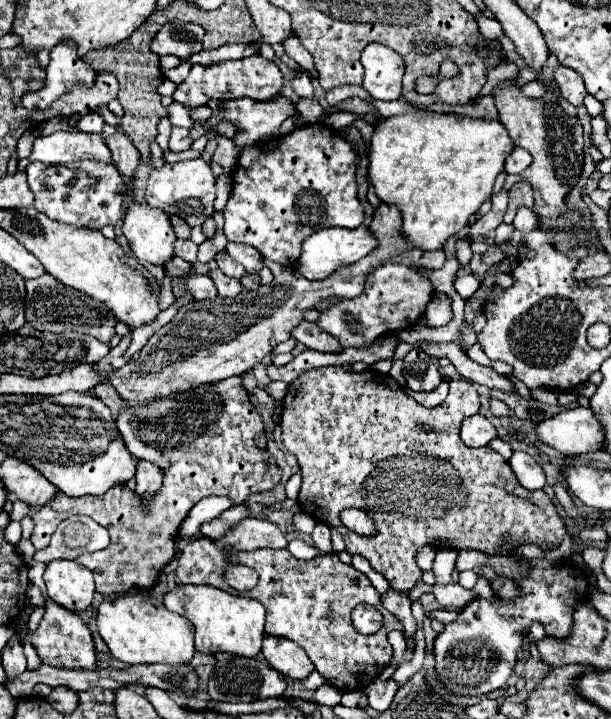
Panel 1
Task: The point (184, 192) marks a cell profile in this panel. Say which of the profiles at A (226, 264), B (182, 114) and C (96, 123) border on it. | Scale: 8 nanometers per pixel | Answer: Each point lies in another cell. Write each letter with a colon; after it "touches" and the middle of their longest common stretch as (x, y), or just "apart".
A: apart
B: apart
C: apart

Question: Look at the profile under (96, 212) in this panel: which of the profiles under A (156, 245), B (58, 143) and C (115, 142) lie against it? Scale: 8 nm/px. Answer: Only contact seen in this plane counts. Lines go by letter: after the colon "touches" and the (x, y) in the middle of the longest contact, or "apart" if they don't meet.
A: touches (125, 211)
B: touches (74, 160)
C: touches (121, 175)

